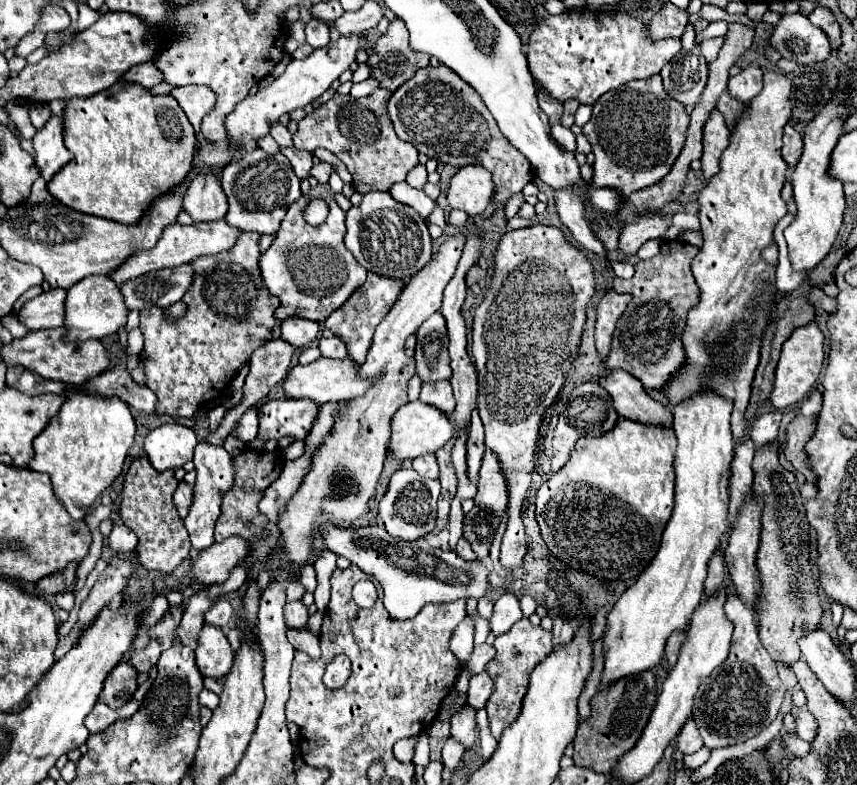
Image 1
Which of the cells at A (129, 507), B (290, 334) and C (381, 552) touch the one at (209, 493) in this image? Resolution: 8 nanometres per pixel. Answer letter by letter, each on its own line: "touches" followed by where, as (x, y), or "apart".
A: touches (187, 532)
B: apart
C: apart

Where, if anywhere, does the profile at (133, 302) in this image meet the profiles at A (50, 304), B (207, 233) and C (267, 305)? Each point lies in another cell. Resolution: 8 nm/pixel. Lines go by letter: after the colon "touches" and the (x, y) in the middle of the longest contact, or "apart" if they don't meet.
A: apart
B: touches (155, 269)
C: touches (193, 280)

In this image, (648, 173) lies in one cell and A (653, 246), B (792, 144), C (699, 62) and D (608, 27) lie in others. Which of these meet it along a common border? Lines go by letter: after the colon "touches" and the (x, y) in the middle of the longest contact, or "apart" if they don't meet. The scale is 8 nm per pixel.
A: apart
B: apart
C: touches (668, 93)
D: touches (623, 84)

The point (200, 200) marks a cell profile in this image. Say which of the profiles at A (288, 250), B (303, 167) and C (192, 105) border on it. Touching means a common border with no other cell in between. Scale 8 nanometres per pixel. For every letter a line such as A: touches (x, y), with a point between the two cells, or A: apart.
A: apart
B: apart
C: apart

